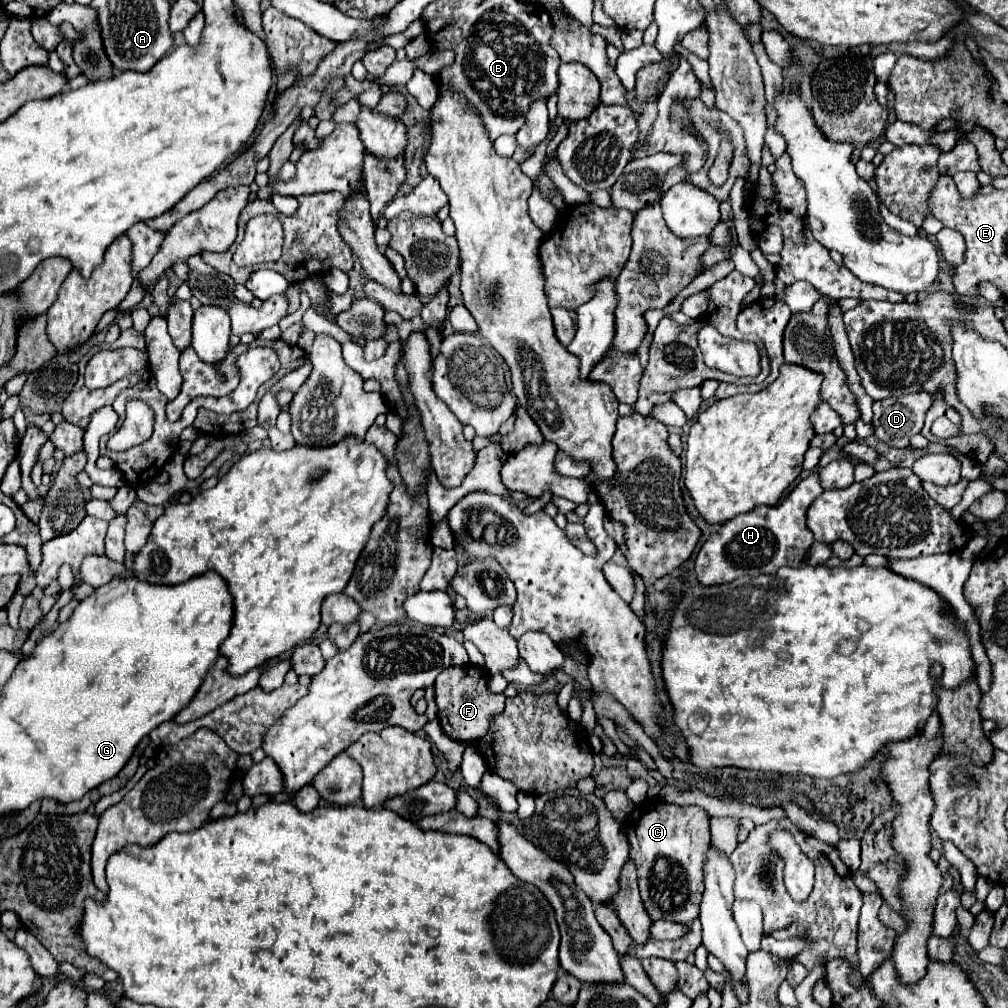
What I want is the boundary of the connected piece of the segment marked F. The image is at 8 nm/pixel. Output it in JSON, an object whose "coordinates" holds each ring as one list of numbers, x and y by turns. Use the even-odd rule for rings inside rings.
{"coordinates":[[449,667,443,669,435,681,435,701,439,707,439,723,443,731,455,741,475,741,487,735,489,717,495,717,503,711,505,695,491,695,487,691,487,671,479,667]]}

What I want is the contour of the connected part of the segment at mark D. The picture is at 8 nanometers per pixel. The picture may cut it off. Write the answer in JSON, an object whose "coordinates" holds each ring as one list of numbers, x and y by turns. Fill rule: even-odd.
{"coordinates":[[913,393,909,397,889,397,873,403,875,437,889,447,905,449,911,435,923,429,925,413,931,407,927,393]]}

